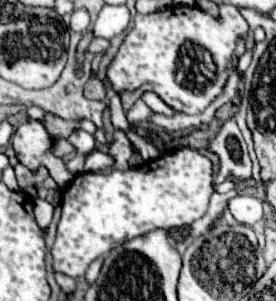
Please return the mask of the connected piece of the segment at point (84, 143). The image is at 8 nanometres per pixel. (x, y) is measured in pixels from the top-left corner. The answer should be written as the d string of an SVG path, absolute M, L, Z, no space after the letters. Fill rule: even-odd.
M75 129L69 137L67 137L67 141L75 147L75 151L77 151L77 155L89 155L91 151L93 151L93 147L95 147L95 139L93 139L93 135L89 135L87 131L83 131L83 129Z

